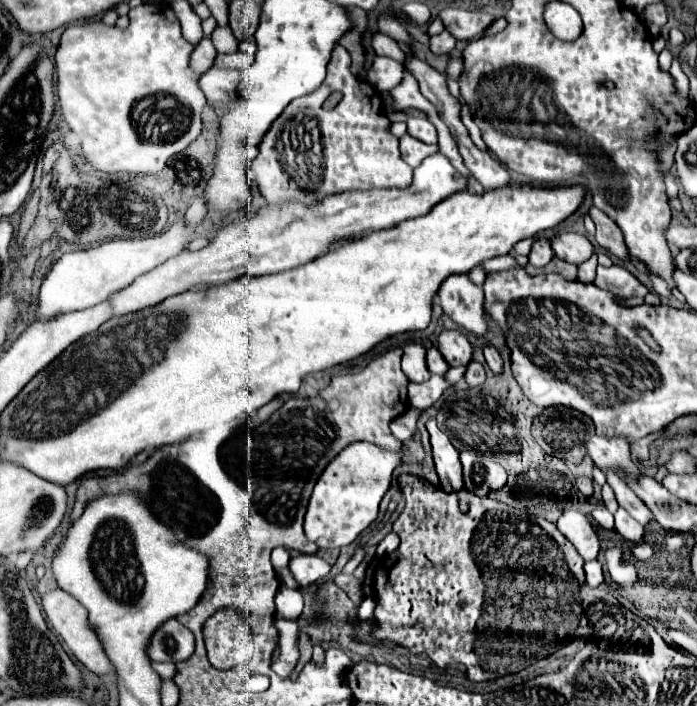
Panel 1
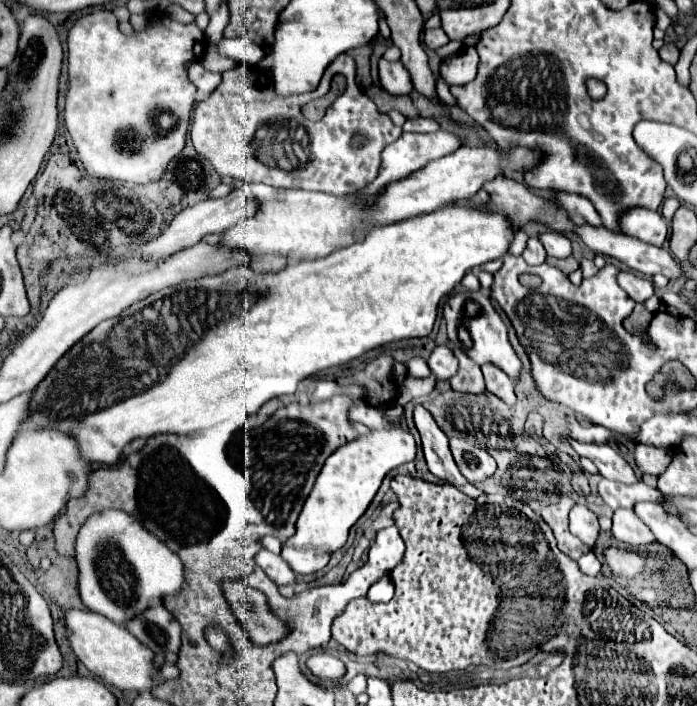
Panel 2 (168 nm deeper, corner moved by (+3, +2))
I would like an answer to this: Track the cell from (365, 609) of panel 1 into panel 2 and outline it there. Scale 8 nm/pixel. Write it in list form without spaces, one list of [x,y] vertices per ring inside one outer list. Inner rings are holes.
[[[383,577],[379,579],[367,593],[367,599],[369,601],[375,601],[375,603],[383,603],[383,601],[389,601],[393,597],[393,581],[391,577]]]

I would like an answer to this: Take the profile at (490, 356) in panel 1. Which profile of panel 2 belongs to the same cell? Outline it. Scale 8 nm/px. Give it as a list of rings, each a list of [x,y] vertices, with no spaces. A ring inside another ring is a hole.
[[[483,365],[481,367],[487,383],[487,391],[497,395],[501,401],[513,405],[515,403],[515,393],[513,393],[513,381],[503,373],[501,369],[495,369],[493,365]]]

